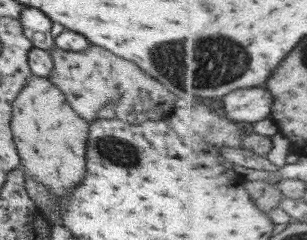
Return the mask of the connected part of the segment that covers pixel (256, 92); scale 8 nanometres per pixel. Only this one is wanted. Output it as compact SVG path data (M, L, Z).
M262 87L233 91L222 100L222 105L230 120L254 125L272 115L274 95Z

